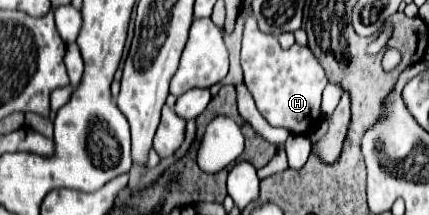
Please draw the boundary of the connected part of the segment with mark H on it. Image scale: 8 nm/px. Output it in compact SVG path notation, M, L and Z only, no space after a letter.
M249 17L243 31L243 49L241 49L241 67L245 73L245 85L251 91L259 113L273 127L287 127L295 135L311 133L322 118L320 111L321 93L327 85L324 69L309 47L293 45L281 49L275 35L263 33L255 21Z

